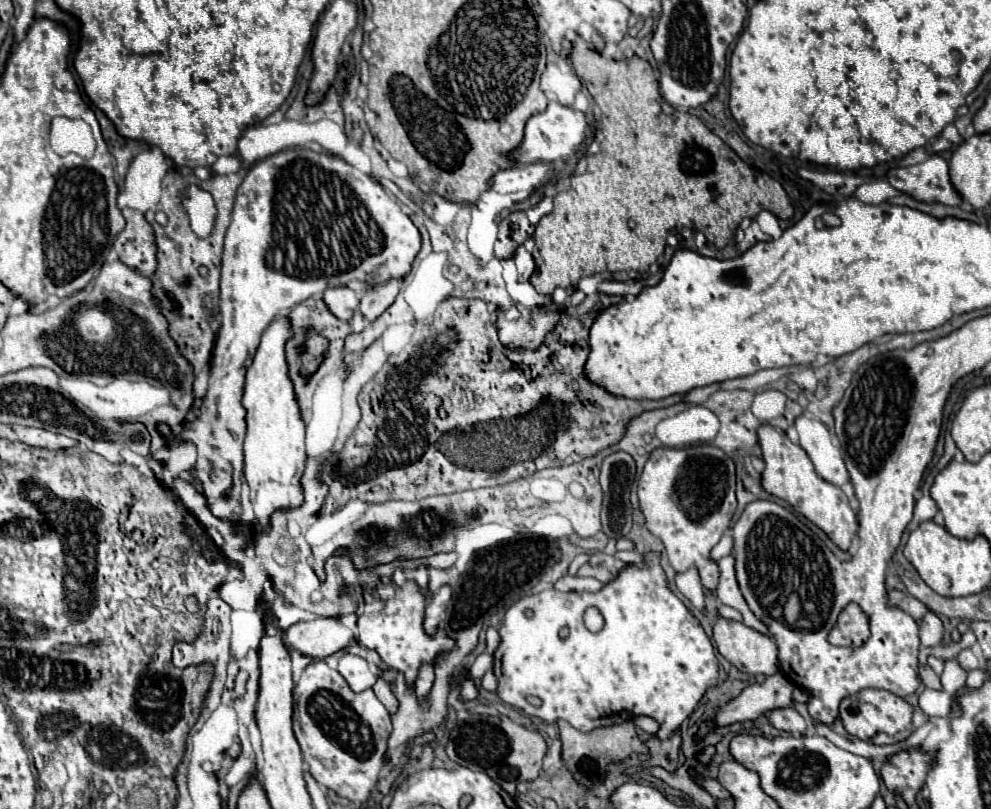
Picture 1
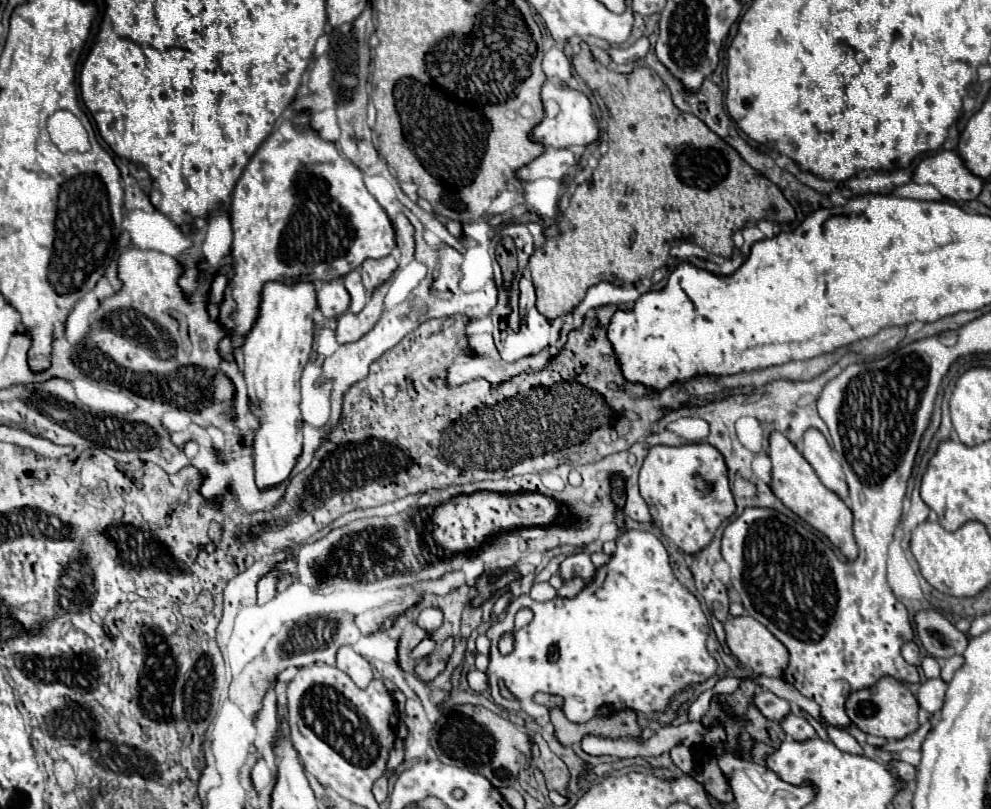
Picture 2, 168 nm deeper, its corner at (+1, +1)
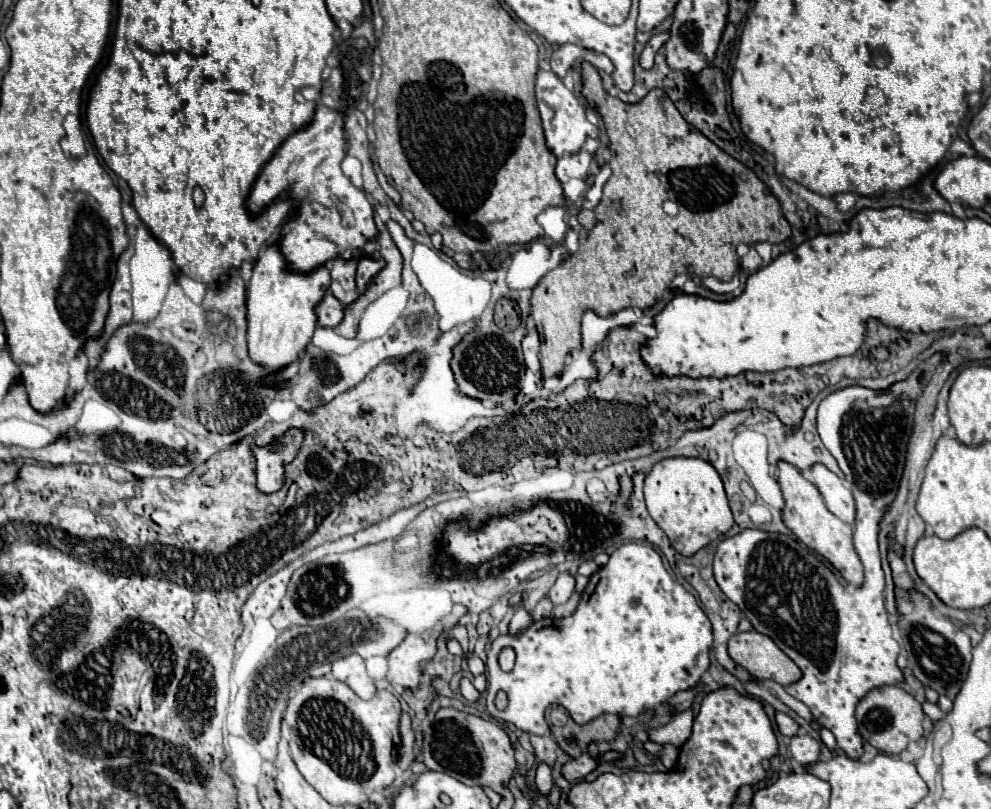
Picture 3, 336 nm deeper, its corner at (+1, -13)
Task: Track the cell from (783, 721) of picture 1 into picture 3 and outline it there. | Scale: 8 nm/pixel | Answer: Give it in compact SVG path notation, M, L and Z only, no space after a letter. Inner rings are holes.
M809 734L793 736L789 750L801 766L807 766L807 764L813 764L813 762L819 760L819 742L813 740Z

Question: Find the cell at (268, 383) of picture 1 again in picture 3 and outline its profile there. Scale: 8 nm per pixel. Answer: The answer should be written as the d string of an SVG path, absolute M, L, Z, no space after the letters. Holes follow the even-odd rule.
M269 244L259 252L247 296L247 344L249 358L255 364L269 372L277 372L299 360L299 354L311 342L317 326L315 308L323 300L329 280L329 270L325 266L313 270L311 274L289 272L277 244Z

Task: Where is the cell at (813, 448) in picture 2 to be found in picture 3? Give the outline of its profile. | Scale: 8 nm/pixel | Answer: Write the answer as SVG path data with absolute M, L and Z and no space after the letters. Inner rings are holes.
M813 464L811 466L811 476L815 486L819 488L827 508L841 518L847 524L853 524L855 520L855 500L851 490L847 488L845 480L839 478L837 474L833 474L827 466L823 464Z

